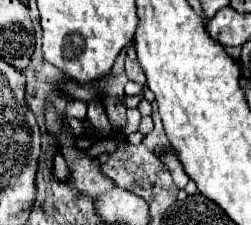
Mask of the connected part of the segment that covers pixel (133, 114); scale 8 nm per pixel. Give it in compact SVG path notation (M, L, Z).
M137 108L127 109L126 112L127 123L123 128L123 133L128 136L131 133L138 131L138 127L142 118L139 110Z

